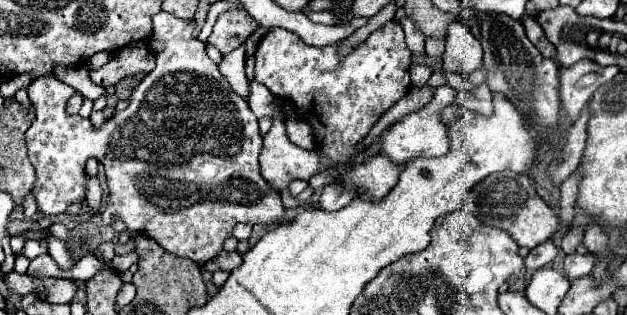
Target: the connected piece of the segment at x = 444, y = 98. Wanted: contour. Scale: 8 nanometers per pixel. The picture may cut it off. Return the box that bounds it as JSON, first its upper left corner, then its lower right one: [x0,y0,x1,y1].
[378,85,456,165]

